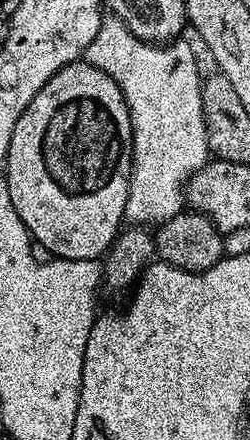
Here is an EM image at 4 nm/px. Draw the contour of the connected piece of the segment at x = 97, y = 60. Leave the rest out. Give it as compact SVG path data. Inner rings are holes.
M107 17L85 52L86 62L113 77L131 114L131 180L123 214L131 225L158 225L180 214L185 207L188 182L209 161L201 74L195 64L195 51L185 40L180 37L166 45L147 43L138 39L121 20Z

